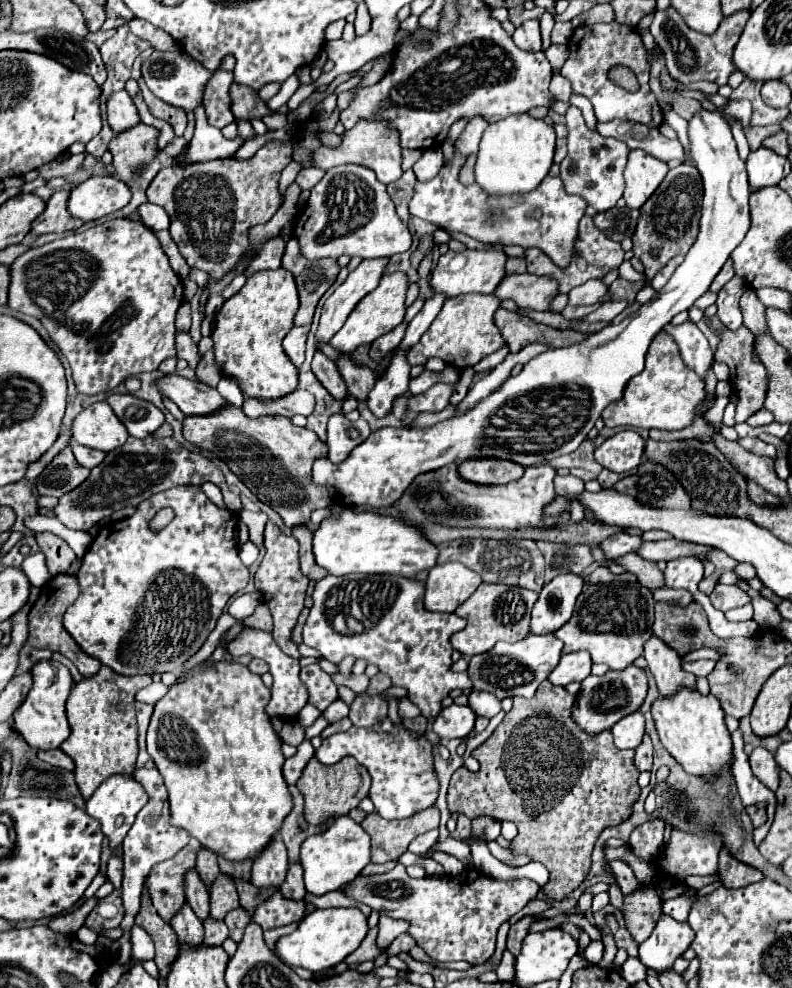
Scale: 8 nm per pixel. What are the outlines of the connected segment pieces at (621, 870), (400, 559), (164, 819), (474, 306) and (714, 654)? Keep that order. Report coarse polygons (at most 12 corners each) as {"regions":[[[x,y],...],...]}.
{"regions":[[[612,861],[622,893],[640,887],[626,861]],[[330,505],[314,557],[330,575],[414,579],[438,563],[422,527]],[[136,769],[148,803],[124,847],[124,921],[114,963],[132,961],[130,931],[148,871],[172,859],[190,835],[170,823],[158,769]],[[496,295],[446,299],[410,365],[472,367],[506,343]],[[696,649],[682,655],[682,661],[718,659],[718,651]]]}

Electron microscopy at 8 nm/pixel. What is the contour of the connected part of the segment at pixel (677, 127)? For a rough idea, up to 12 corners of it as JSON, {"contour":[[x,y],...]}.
{"contour":[[673,110],[666,116],[667,124],[677,131],[686,158],[691,161],[688,121]]}

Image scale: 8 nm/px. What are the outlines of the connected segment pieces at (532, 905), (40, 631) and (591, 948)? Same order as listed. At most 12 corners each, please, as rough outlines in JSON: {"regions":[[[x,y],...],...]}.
{"regions":[[[532,899],[528,905],[510,917],[514,925],[524,915],[542,913],[552,907],[548,901]],[[58,573],[28,621],[28,643],[58,651],[88,677],[100,661],[74,643],[64,611],[76,601],[76,575]],[[590,941],[584,949],[584,959],[590,965],[602,959],[602,941]]]}

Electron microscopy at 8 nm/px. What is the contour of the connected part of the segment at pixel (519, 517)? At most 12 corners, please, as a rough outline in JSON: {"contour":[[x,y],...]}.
{"contour":[[458,463],[418,475],[396,501],[416,523],[552,529],[556,471],[480,485]]}

